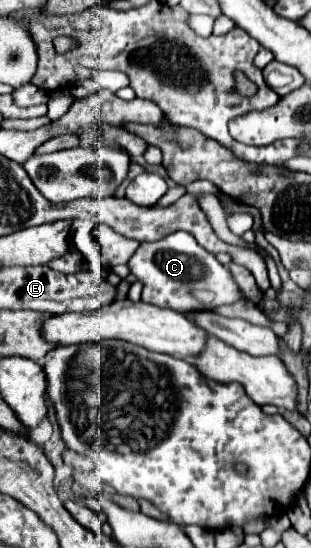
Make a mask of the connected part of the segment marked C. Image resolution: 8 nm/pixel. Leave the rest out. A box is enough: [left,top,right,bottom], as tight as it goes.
[129,231,243,313]

